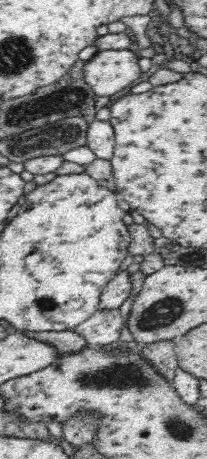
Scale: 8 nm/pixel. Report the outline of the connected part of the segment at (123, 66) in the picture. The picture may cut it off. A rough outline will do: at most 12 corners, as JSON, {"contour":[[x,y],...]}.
{"contour":[[100,50],[83,65],[98,96],[140,79],[133,50]]}

